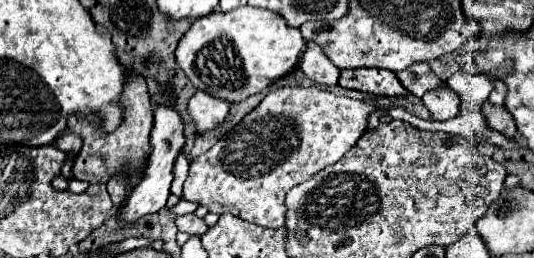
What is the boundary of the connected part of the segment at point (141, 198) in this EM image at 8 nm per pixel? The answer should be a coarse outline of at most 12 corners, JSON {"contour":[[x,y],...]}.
{"contour":[[154,107],[144,179],[120,219],[134,223],[166,205],[172,169],[186,143],[184,121]]}

